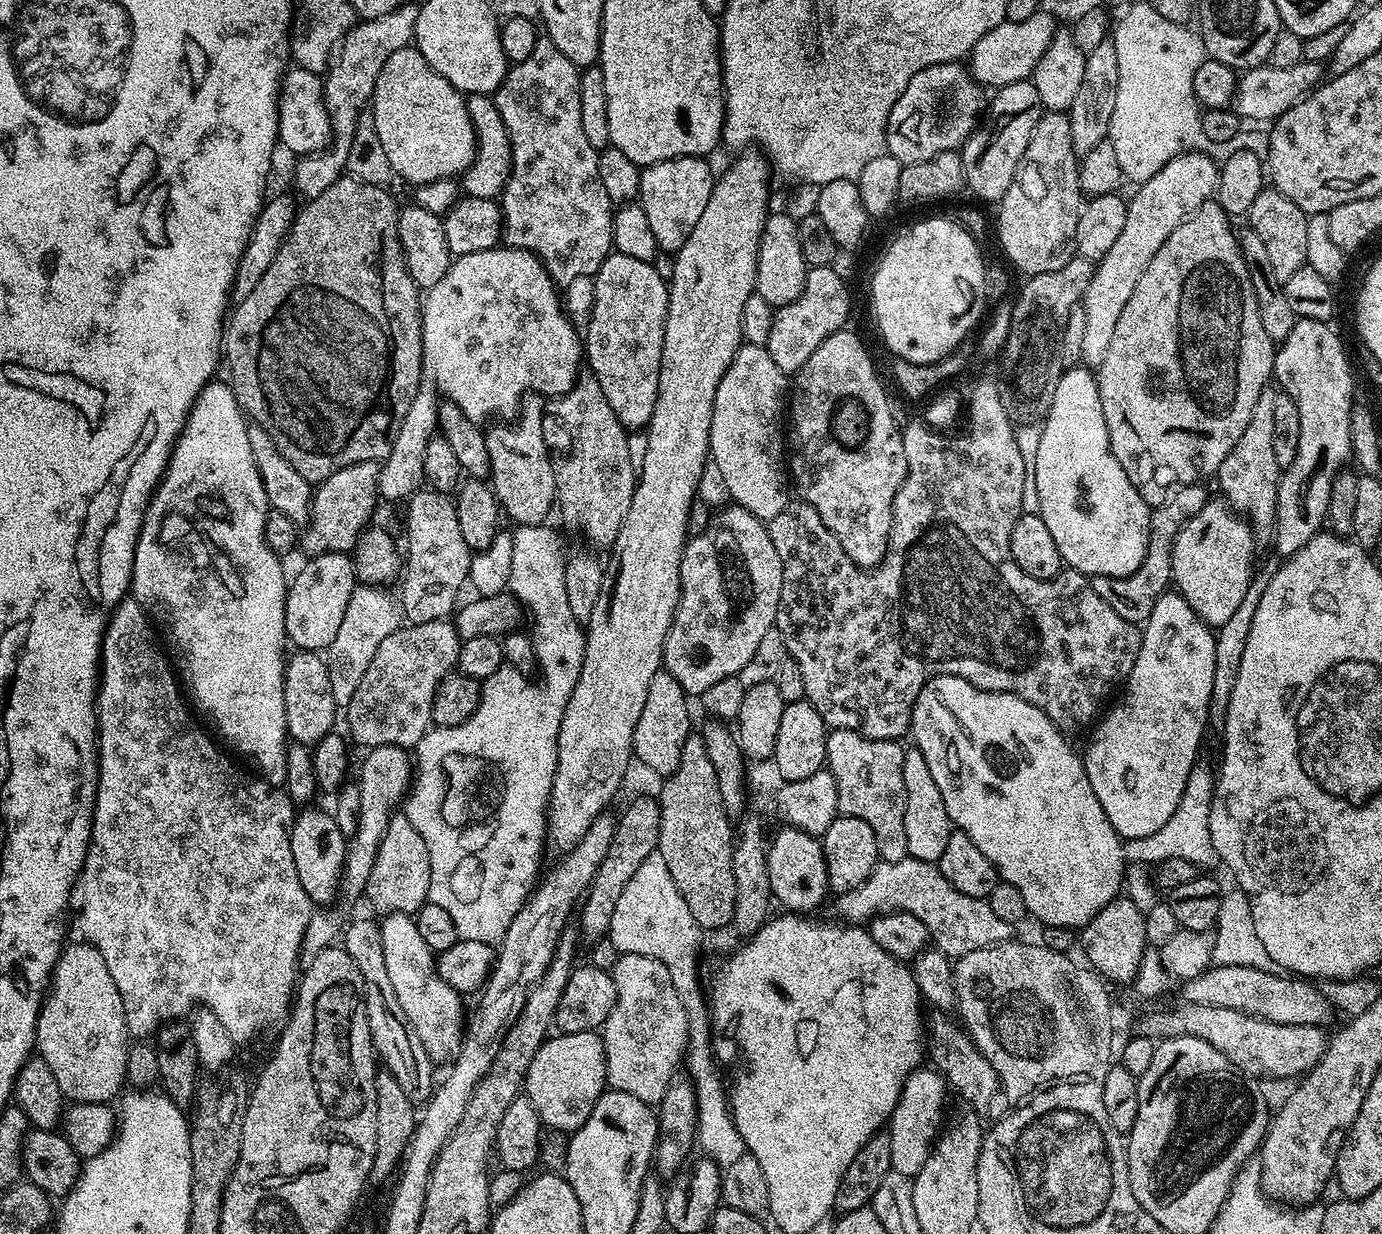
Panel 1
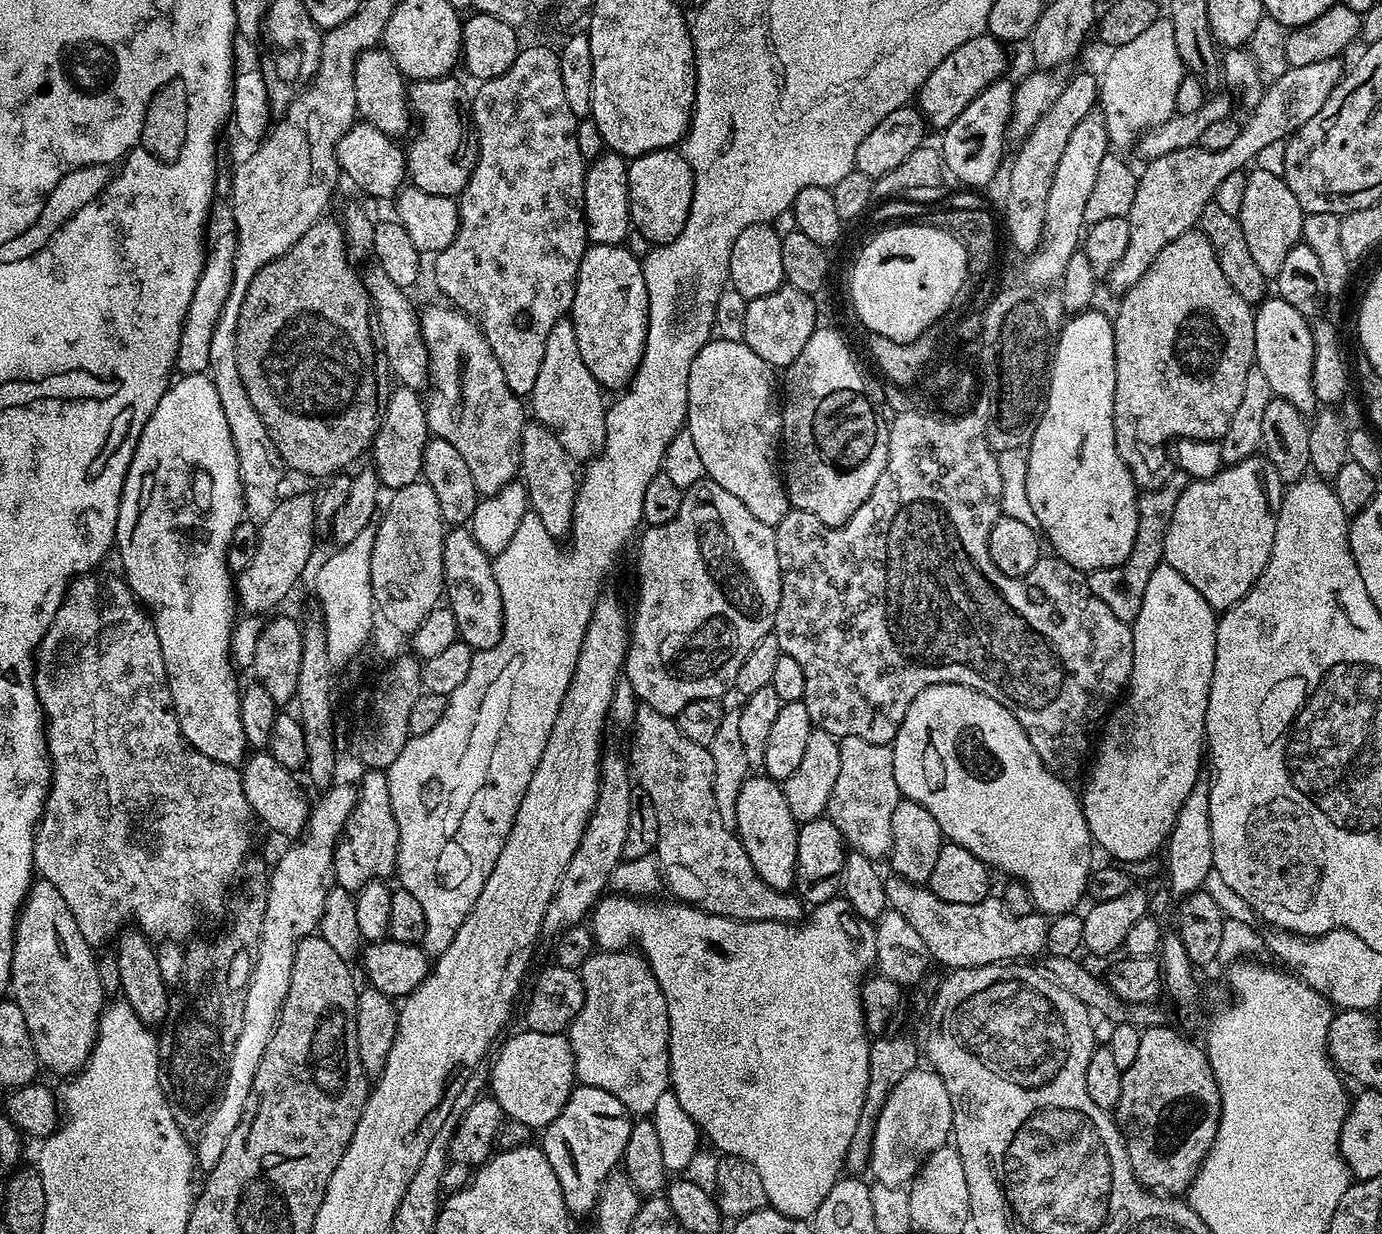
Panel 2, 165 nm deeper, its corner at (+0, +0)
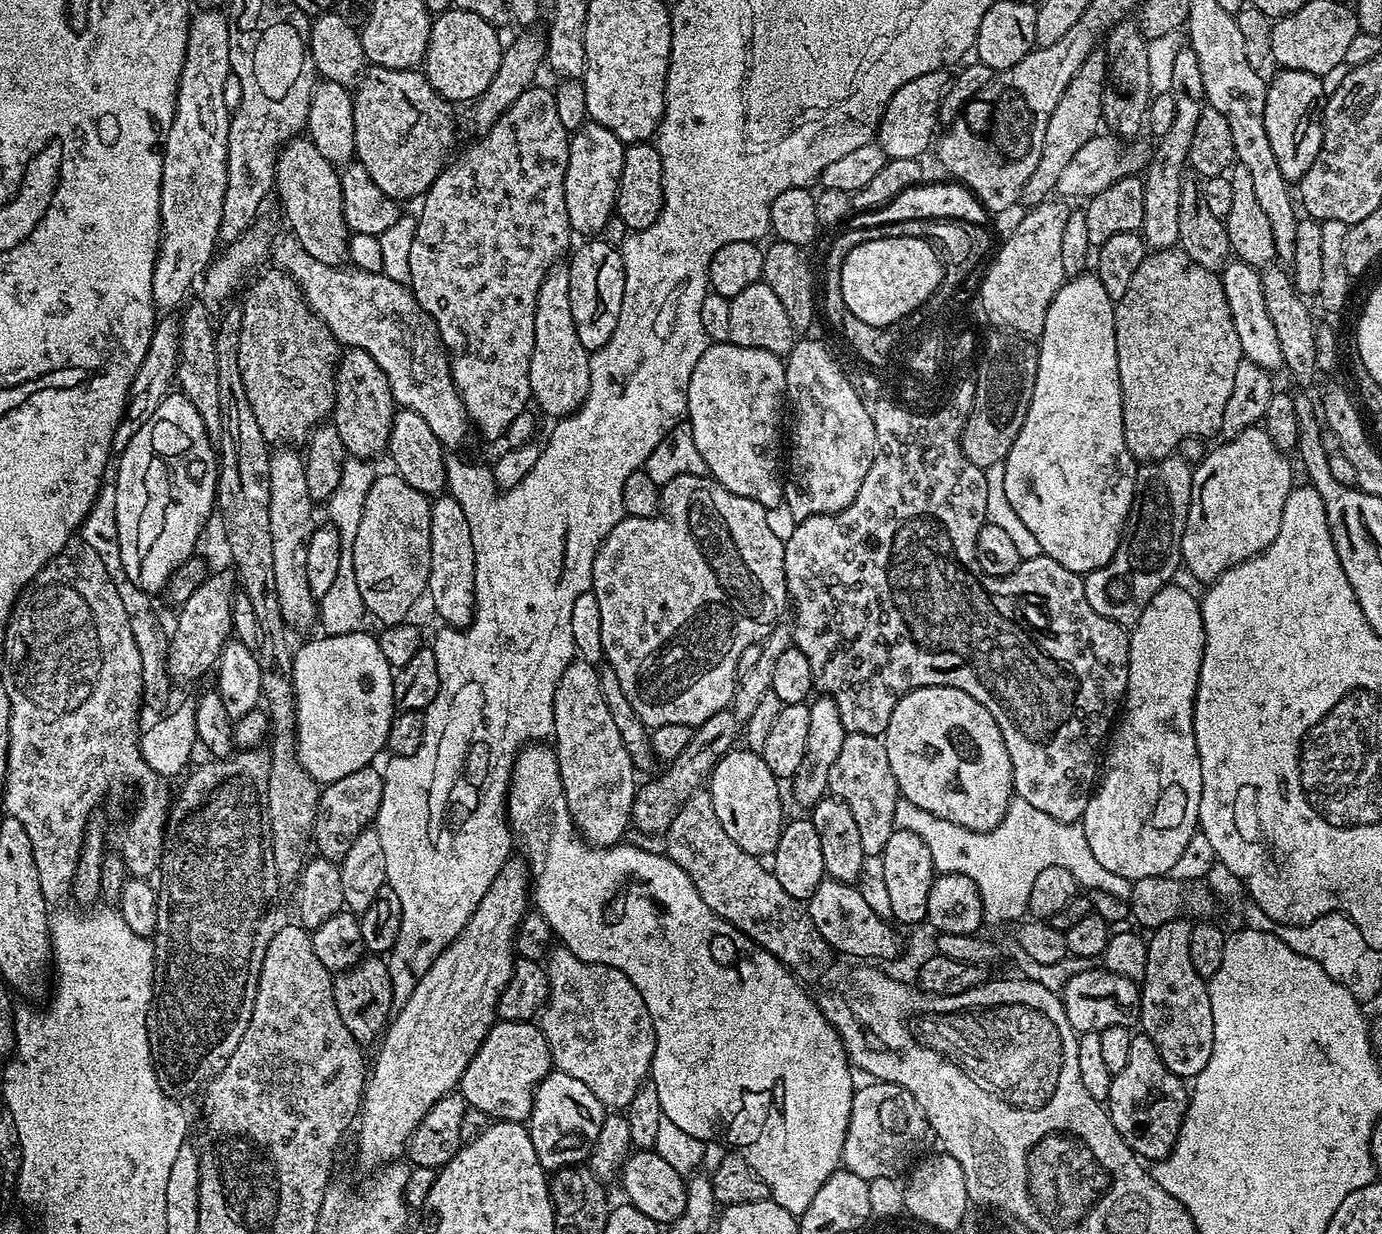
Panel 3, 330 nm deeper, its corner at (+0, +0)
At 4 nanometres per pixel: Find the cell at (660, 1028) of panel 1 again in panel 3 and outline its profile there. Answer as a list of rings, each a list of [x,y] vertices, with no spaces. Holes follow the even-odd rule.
[[[563,946],[553,947],[549,951],[546,957],[546,971],[548,974],[548,1002],[538,1013],[538,1027],[542,1030],[542,1034],[550,1046],[555,1071],[570,1074],[570,1078],[578,1078],[578,1082],[585,1084],[590,1089],[590,1094],[594,1094],[594,1098],[598,1098],[598,1102],[602,1102],[605,1109],[627,1109],[628,1103],[634,1098],[634,1094],[649,1079],[652,1071],[652,1059],[654,1058],[654,1042],[656,1041],[654,1022],[650,1018],[650,1010],[646,1010],[646,1002],[642,1002],[642,994],[638,994],[634,982],[630,982],[630,978],[626,978],[626,974],[622,974],[622,970],[611,968],[605,964],[582,962],[582,958],[570,954],[570,950]]]

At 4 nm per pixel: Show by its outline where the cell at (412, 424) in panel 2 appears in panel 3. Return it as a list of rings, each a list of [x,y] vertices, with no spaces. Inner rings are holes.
[[[345,347],[336,362],[334,381],[334,403],[330,422],[342,437],[342,446],[346,446],[349,457],[371,461],[385,451],[392,429],[392,419],[396,417],[398,405],[392,397],[390,382],[386,374],[370,358],[370,354],[361,348]]]

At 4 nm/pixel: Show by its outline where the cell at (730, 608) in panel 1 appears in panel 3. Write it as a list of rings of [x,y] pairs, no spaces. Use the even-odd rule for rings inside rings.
[[[682,474],[678,478],[670,478],[670,482],[666,482],[660,489],[660,510],[654,516],[646,518],[638,518],[637,516],[625,515],[624,519],[617,520],[614,530],[610,530],[610,534],[606,534],[604,541],[600,543],[600,548],[596,552],[594,558],[594,570],[592,571],[592,587],[590,591],[598,600],[599,617],[601,619],[601,638],[604,647],[603,659],[614,670],[614,674],[618,678],[618,686],[622,686],[622,694],[626,694],[626,702],[630,702],[630,706],[634,710],[634,714],[644,723],[644,727],[651,730],[658,726],[670,726],[671,724],[686,724],[695,726],[706,722],[706,718],[710,718],[710,714],[718,714],[725,711],[731,705],[734,694],[736,693],[736,681],[738,679],[736,671],[738,670],[738,658],[742,658],[742,650],[746,650],[746,646],[751,644],[759,644],[764,637],[771,634],[773,628],[776,627],[780,616],[786,612],[786,605],[789,603],[788,587],[786,586],[786,570],[784,569],[784,540],[782,536],[772,529],[772,524],[768,521],[770,516],[769,509],[762,507],[758,502],[754,502],[754,498],[742,498],[742,494],[734,494],[730,490],[726,490],[726,486],[722,486],[718,481],[713,480],[711,475],[707,476],[691,476],[690,474]]]

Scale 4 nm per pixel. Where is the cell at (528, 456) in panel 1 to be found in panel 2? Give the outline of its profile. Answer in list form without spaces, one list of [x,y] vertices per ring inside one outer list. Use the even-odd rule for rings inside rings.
[[[432,304],[425,312],[423,309],[419,313],[422,338],[428,351],[430,389],[432,388],[432,397],[427,397],[426,400],[428,430],[435,439],[450,442],[450,446],[454,446],[458,454],[462,454],[481,497],[496,495],[503,487],[517,479],[520,470],[526,404],[521,397],[513,394],[510,386],[506,384],[502,366],[498,366],[498,358],[494,358],[494,350],[490,350],[490,342],[486,342],[479,324],[455,307],[440,304]]]

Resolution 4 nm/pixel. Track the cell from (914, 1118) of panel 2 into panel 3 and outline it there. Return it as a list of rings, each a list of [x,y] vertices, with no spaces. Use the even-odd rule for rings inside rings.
[[[868,1082],[865,1088],[857,1087],[852,1094],[852,1109],[846,1130],[842,1164],[847,1171],[858,1174],[858,1178],[866,1181],[891,1176],[900,1178],[929,1151],[928,1143],[933,1143],[933,1140],[932,1127],[928,1125],[922,1106],[914,1102],[914,1094],[910,1094],[910,1090],[897,1084]]]

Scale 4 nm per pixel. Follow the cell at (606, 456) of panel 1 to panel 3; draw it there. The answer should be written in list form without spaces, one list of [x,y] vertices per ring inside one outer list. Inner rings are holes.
[[[561,262],[549,270],[546,274],[546,278],[542,278],[542,286],[538,286],[538,302],[534,306],[534,354],[530,354],[530,390],[532,391],[532,400],[534,404],[537,404],[546,415],[552,416],[551,418],[571,416],[572,413],[578,411],[582,406],[582,402],[590,390],[589,355],[589,349],[584,348],[582,342],[578,342],[578,330],[574,330],[574,314],[570,310],[570,274],[568,273],[567,263]]]

